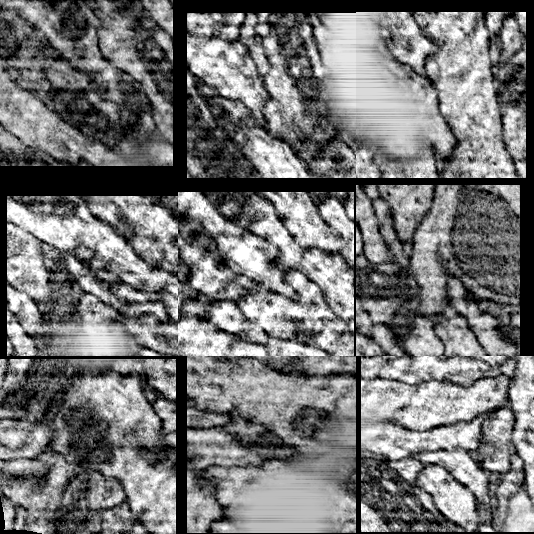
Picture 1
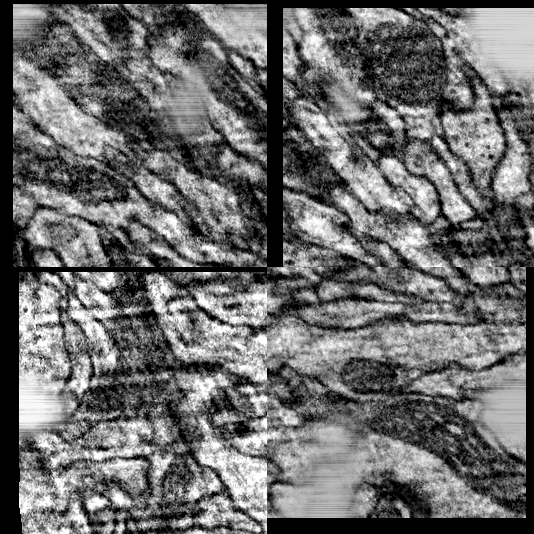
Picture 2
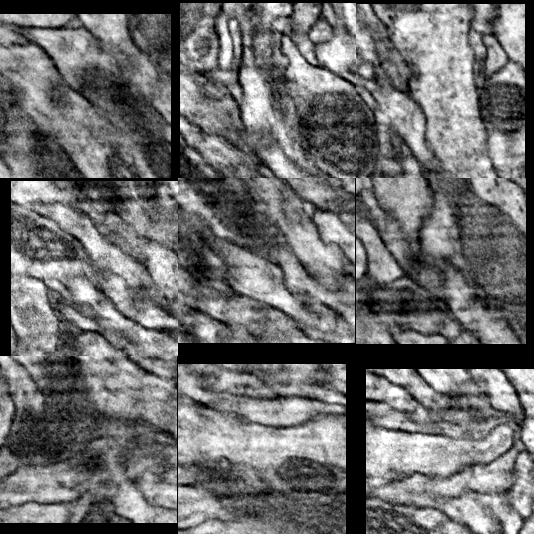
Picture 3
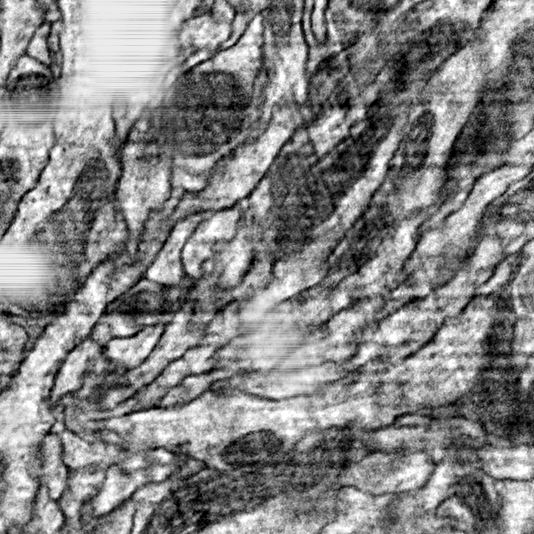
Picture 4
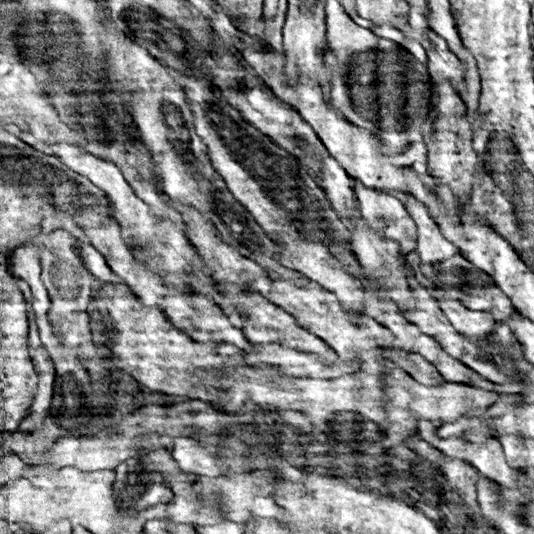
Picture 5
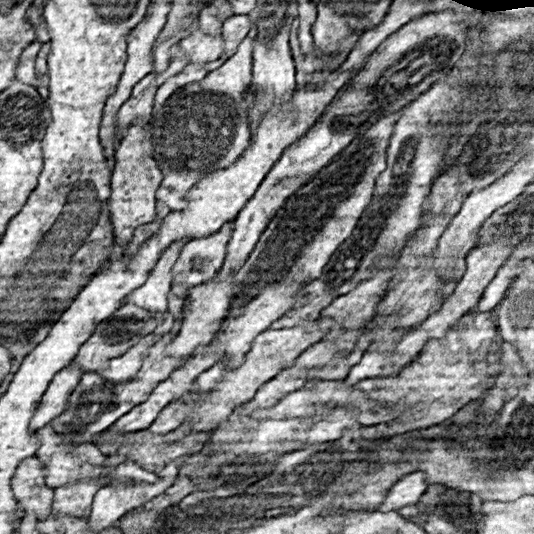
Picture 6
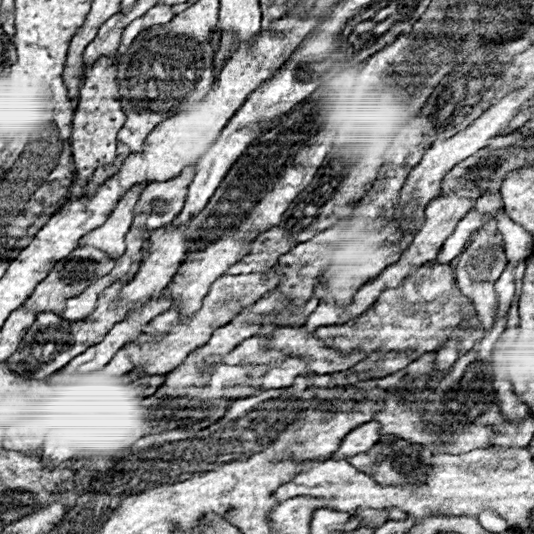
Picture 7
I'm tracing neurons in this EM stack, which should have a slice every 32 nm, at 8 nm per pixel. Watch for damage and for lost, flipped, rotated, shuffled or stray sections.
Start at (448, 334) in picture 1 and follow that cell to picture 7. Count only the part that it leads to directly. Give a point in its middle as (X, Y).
(8, 340)

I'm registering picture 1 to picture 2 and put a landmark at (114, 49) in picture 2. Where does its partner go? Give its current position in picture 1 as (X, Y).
(67, 37)

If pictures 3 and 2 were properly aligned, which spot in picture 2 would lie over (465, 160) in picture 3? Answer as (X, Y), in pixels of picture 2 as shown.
(533, 82)

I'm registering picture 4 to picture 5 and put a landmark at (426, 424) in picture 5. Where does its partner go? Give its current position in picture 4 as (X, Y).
(180, 447)

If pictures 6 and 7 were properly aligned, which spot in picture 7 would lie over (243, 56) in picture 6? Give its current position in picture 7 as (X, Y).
(210, 0)

